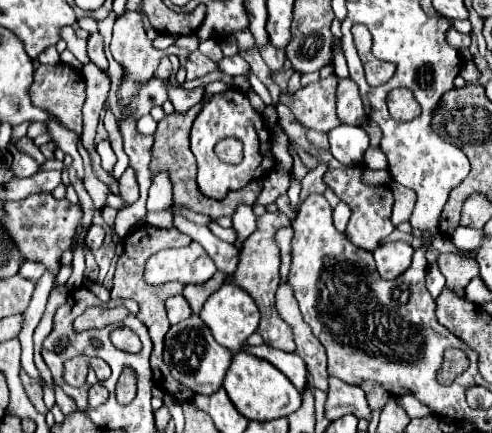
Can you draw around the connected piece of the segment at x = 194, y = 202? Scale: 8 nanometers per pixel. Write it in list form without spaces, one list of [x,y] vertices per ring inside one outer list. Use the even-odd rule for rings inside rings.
[[[202,103],[194,105],[186,115],[172,113],[172,115],[166,115],[164,119],[158,121],[158,129],[154,133],[150,169],[152,169],[154,175],[158,171],[162,171],[162,169],[170,171],[170,181],[172,181],[172,187],[174,187],[174,207],[176,205],[186,205],[190,211],[196,211],[196,213],[202,213],[202,215],[208,215],[208,217],[224,217],[224,215],[230,217],[240,203],[254,205],[256,197],[262,191],[262,181],[260,179],[258,181],[250,181],[244,189],[230,193],[222,201],[210,199],[210,197],[202,197],[202,191],[198,189],[198,183],[196,183],[196,159],[194,159],[194,155],[190,151],[190,127],[192,127],[192,121],[194,121],[194,117],[198,115],[200,109],[202,109]]]

